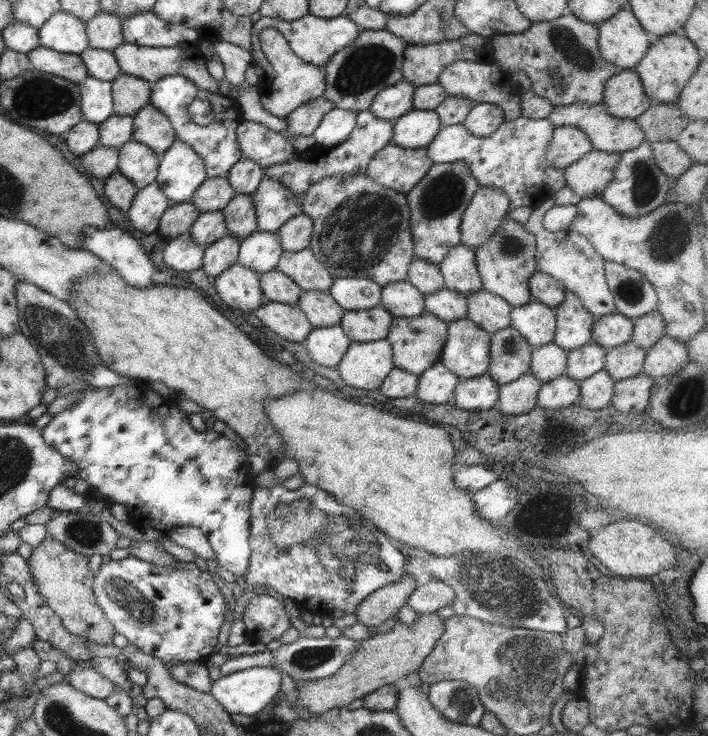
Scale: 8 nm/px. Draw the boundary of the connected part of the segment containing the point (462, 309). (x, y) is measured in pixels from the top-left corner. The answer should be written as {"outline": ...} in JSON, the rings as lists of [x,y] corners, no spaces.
{"outline":[[[443,288],[424,295],[424,310],[449,323],[466,318],[466,296]]]}

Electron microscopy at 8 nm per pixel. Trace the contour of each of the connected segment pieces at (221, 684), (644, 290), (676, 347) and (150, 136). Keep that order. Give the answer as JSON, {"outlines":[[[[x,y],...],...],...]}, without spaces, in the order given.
{"outlines":[[[[272,666],[246,668],[214,680],[209,693],[229,715],[256,716],[279,692],[281,675]]],[[[604,261],[604,277],[615,308],[632,320],[656,308],[658,298],[654,288],[635,269]]],[[[663,335],[646,352],[641,373],[653,380],[671,377],[679,373],[688,362],[685,344]]],[[[150,104],[132,116],[132,127],[132,140],[148,146],[158,156],[175,140],[170,122]]]]}

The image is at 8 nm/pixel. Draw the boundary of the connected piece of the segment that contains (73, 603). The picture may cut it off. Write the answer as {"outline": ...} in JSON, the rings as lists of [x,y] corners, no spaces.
{"outline":[[[49,535],[32,548],[26,560],[29,574],[32,576],[36,591],[61,621],[67,633],[90,640],[95,644],[110,644],[115,634],[113,626],[107,622],[105,613],[96,601],[92,591],[94,575],[87,567],[88,557],[71,552],[64,544],[55,542]]]}

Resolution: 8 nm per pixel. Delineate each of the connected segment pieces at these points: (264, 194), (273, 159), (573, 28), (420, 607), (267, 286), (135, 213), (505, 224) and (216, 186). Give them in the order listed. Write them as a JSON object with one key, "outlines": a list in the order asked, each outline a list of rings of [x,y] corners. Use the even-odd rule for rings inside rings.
{"outlines":[[[[264,176],[250,197],[259,232],[276,233],[284,222],[302,213],[301,202],[290,190]]],[[[241,120],[236,126],[236,142],[242,156],[252,160],[262,169],[273,166],[275,163],[285,162],[295,151],[292,142],[283,137],[280,132],[272,131],[262,124],[251,121]]],[[[561,16],[555,20],[532,23],[519,34],[499,33],[491,37],[490,61],[502,71],[520,70],[531,81],[533,92],[548,100],[552,106],[567,106],[574,102],[599,104],[603,89],[609,78],[622,69],[601,58],[598,51],[598,30],[596,26],[579,21],[575,16]],[[550,70],[560,74],[560,88],[555,88],[548,78]]],[[[427,582],[415,587],[406,598],[406,605],[418,615],[434,613],[449,606],[452,590],[444,582]]],[[[278,270],[260,273],[259,286],[266,302],[297,305],[302,290],[290,278]]],[[[153,181],[137,189],[131,206],[126,211],[127,220],[139,232],[145,232],[145,234],[155,232],[156,234],[160,216],[170,204],[171,202]]],[[[506,215],[495,234],[487,242],[474,248],[474,263],[482,288],[502,298],[512,307],[530,303],[533,298],[528,289],[528,280],[536,271],[534,254],[534,236]]],[[[209,177],[197,187],[190,203],[200,213],[222,211],[235,195],[226,177]]]]}

